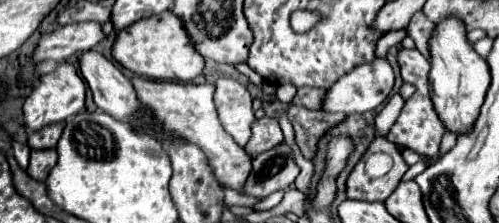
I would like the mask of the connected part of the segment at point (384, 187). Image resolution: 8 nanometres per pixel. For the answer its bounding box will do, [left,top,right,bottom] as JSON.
[346,141,408,203]

